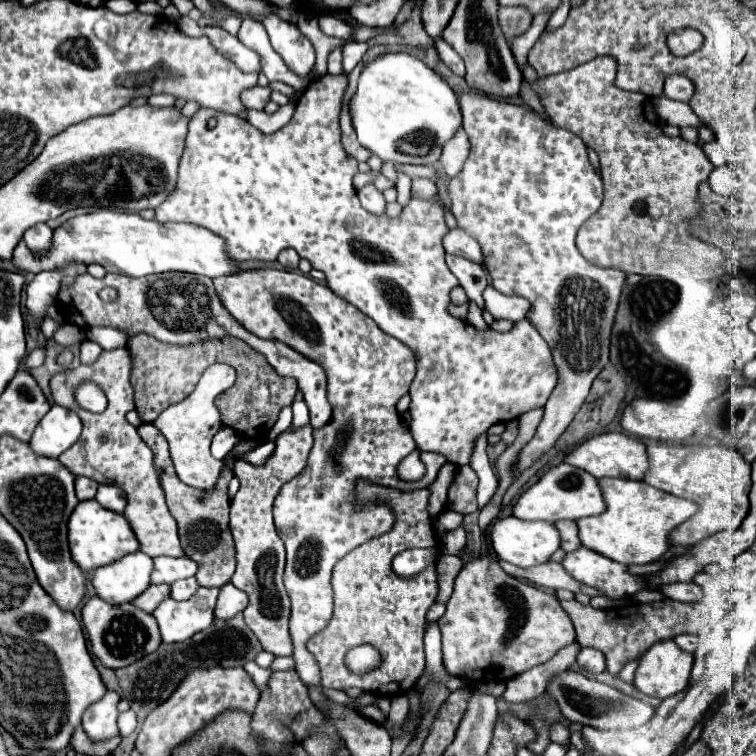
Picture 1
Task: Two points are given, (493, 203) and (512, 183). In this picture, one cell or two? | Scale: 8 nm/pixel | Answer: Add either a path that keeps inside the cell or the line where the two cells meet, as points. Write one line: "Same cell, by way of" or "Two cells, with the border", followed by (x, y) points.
Same cell, by way of (502, 201)

